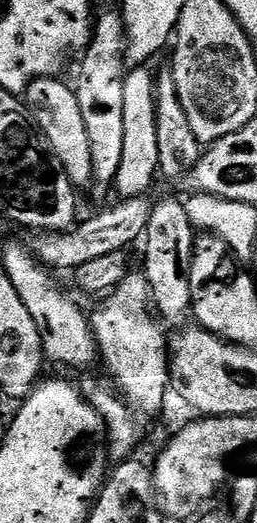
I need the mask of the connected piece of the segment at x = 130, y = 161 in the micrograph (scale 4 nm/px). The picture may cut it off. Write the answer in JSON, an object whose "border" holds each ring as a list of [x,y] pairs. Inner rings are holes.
{"border":[[[137,66],[126,71],[123,76],[123,158],[119,161],[119,174],[115,181],[118,197],[144,196],[150,190],[153,179],[159,176],[159,138],[155,134],[155,110],[157,109],[157,94],[155,91],[155,76],[145,66]]]}

